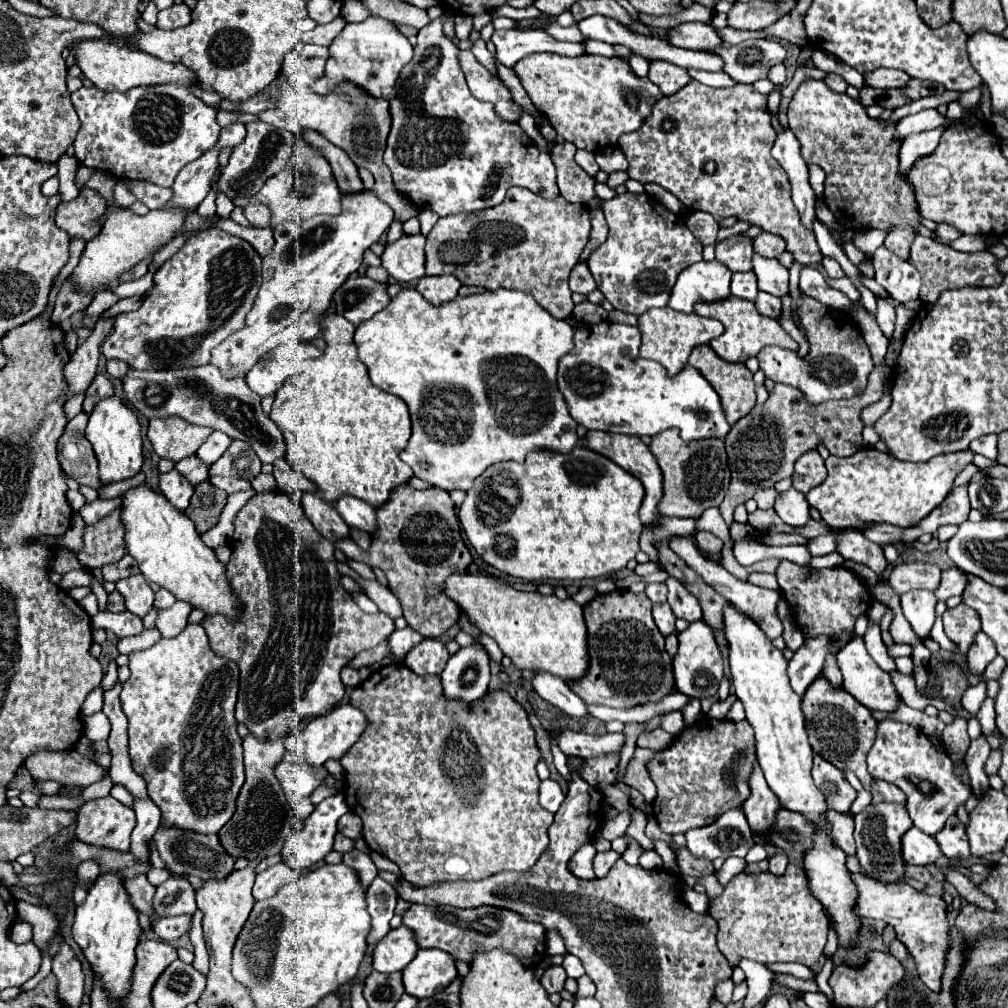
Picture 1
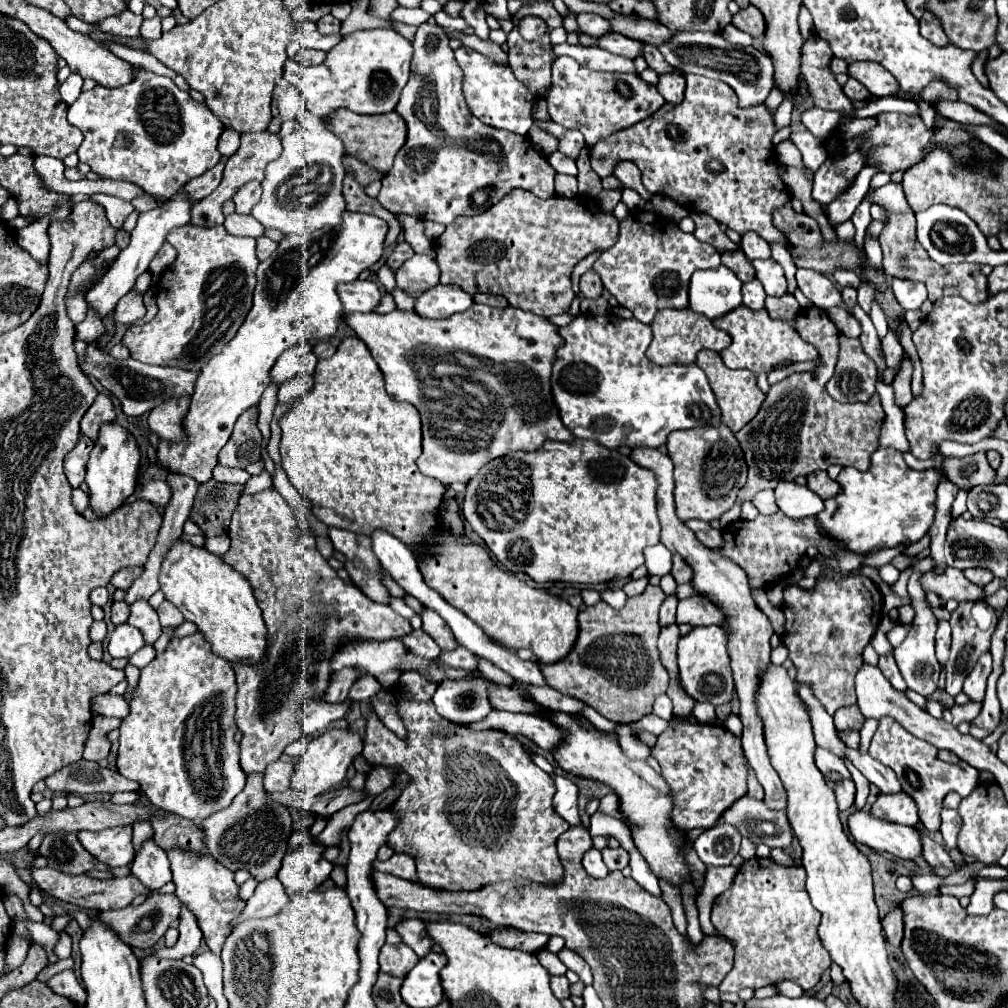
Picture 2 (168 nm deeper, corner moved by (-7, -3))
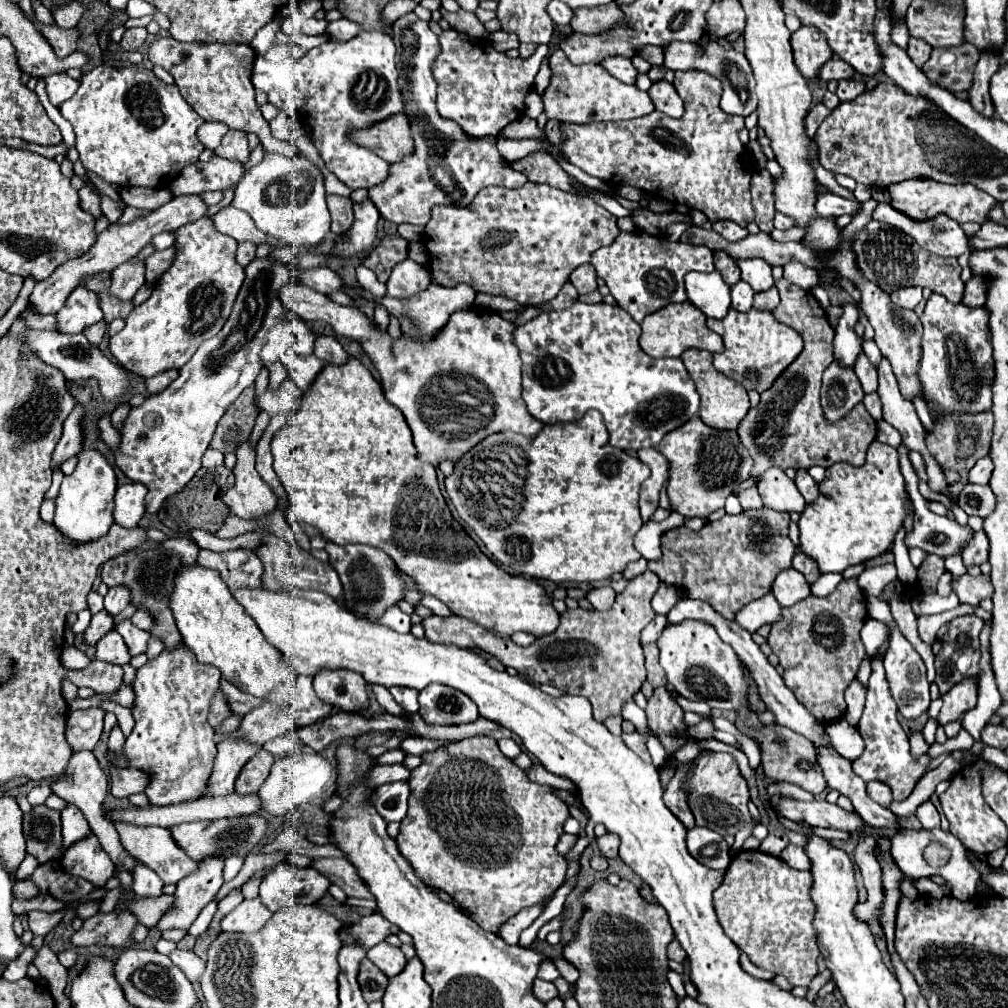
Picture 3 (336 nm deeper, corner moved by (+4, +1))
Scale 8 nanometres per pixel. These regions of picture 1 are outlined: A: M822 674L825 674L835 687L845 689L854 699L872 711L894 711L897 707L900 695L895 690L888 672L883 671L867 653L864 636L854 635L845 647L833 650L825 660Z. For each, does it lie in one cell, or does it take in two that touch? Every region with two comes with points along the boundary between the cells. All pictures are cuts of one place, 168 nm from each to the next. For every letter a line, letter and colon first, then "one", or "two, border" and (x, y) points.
A: two, border (838, 650), (835, 654), (835, 659), (841, 673), (842, 687)

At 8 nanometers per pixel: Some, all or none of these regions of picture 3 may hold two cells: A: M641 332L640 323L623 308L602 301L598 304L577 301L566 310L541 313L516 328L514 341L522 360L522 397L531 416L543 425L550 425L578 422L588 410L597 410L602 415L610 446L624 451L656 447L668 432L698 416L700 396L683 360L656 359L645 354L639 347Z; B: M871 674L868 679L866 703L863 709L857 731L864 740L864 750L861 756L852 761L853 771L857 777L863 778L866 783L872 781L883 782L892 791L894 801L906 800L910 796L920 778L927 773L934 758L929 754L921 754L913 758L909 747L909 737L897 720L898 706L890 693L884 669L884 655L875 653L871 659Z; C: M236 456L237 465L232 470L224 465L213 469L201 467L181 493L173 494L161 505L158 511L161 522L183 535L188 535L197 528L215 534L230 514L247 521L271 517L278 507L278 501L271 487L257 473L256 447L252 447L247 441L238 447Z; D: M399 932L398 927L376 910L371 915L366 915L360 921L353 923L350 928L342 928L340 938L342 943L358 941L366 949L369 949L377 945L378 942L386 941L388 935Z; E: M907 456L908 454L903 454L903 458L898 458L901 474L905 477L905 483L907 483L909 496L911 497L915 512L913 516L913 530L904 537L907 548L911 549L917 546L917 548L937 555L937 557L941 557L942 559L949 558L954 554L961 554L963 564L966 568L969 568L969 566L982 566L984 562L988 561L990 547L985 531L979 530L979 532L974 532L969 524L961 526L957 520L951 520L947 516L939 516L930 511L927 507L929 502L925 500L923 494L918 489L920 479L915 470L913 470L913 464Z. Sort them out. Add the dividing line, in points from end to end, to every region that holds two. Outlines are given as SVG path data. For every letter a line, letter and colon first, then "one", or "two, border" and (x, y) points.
A: one
B: one
C: two, border (232, 470), (234, 483), (222, 497), (223, 503), (230, 513)
D: one
E: two, border (976, 532), (971, 543), (961, 554)

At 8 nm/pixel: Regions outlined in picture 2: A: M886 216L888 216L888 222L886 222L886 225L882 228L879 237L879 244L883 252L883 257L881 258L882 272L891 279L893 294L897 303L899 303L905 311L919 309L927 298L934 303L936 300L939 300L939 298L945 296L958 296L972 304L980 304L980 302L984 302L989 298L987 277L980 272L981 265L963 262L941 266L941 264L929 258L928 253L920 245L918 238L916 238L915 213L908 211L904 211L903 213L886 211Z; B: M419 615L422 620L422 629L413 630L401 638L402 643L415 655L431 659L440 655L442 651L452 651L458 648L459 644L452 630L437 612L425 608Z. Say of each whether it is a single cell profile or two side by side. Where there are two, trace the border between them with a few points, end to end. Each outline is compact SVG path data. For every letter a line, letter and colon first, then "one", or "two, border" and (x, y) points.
A: two, border (890, 278), (892, 276), (904, 280), (920, 281), (925, 286), (928, 297)
B: two, border (422, 628), (432, 639), (442, 650)

